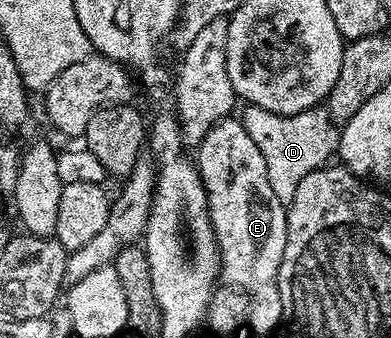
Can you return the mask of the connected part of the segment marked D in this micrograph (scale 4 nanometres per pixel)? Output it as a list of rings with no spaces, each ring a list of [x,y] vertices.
[[[247,105],[243,110],[243,114],[240,114],[241,124],[266,161],[270,186],[274,194],[287,204],[292,200],[302,178],[314,169],[323,167],[329,161],[327,159],[337,153],[340,144],[339,127],[323,105],[288,116],[273,114],[252,105]]]

